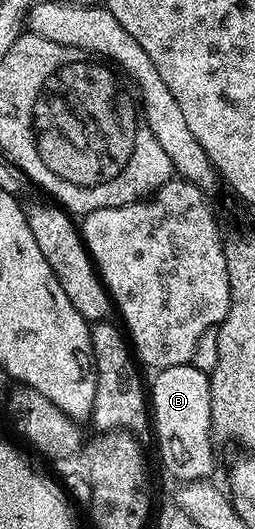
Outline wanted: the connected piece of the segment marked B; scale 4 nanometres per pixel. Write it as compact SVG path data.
M190 363L187 365L179 365L178 367L166 367L159 370L155 374L156 377L152 381L152 397L150 393L150 413L154 418L154 433L156 429L156 441L160 444L160 457L164 460L164 465L168 468L168 473L172 477L177 477L177 482L187 483L190 481L202 481L211 478L213 475L212 468L216 465L216 457L212 454L212 445L214 446L214 434L212 432L212 412L210 411L210 377L209 374L198 371L198 367L194 367Z

